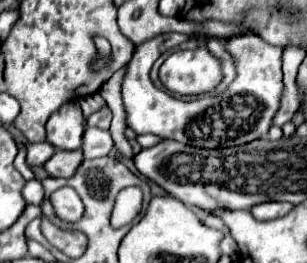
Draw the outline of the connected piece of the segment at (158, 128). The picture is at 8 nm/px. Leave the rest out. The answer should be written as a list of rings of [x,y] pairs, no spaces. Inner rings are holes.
[[[158,34],[136,46],[132,60],[126,66],[122,80],[122,102],[126,110],[126,122],[136,134],[154,134],[170,138],[180,144],[196,148],[230,148],[242,146],[258,138],[266,138],[272,118],[280,108],[282,98],[282,48],[264,42],[256,34],[224,38],[224,48],[234,58],[236,78],[224,90],[224,96],[206,96],[196,102],[172,98],[158,90],[150,80],[150,68],[162,52],[188,42],[188,34]]]

